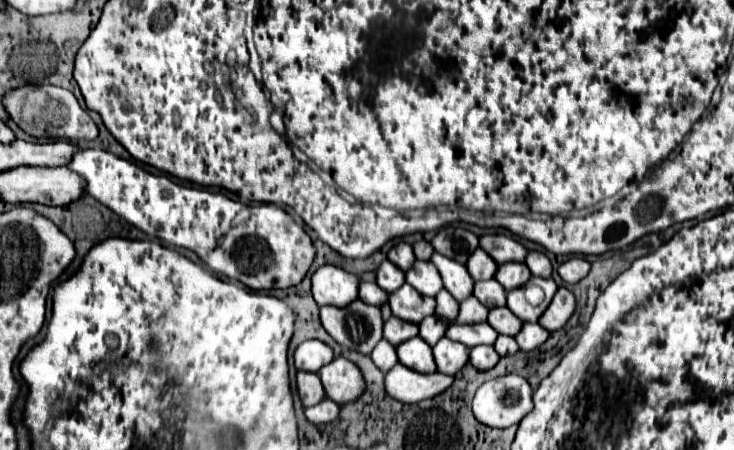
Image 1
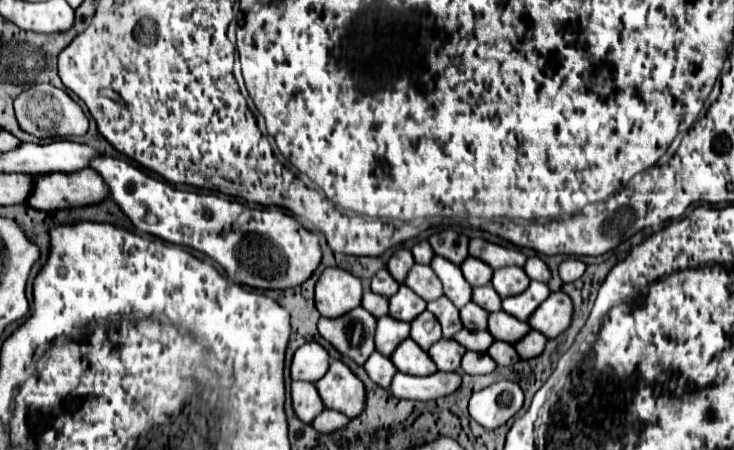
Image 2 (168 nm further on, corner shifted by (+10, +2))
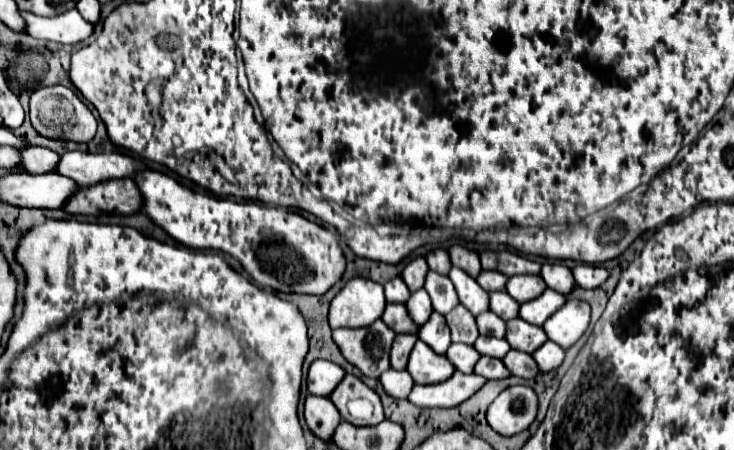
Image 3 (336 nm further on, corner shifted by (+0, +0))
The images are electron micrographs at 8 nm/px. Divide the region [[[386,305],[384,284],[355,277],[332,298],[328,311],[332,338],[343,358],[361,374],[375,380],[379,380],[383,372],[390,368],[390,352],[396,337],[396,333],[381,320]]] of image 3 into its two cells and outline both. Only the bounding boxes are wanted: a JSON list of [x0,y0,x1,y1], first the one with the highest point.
[[328,277,386,330],[332,318,396,380]]

